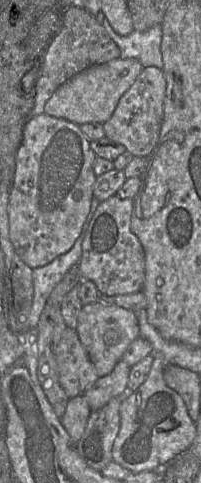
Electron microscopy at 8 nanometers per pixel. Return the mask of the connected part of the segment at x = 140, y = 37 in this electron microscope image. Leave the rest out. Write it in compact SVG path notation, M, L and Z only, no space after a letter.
M105 16L102 25L109 37L119 47L120 58L137 59L143 67L155 66L163 70L161 25L156 25L142 32L134 30L127 36L117 34Z

